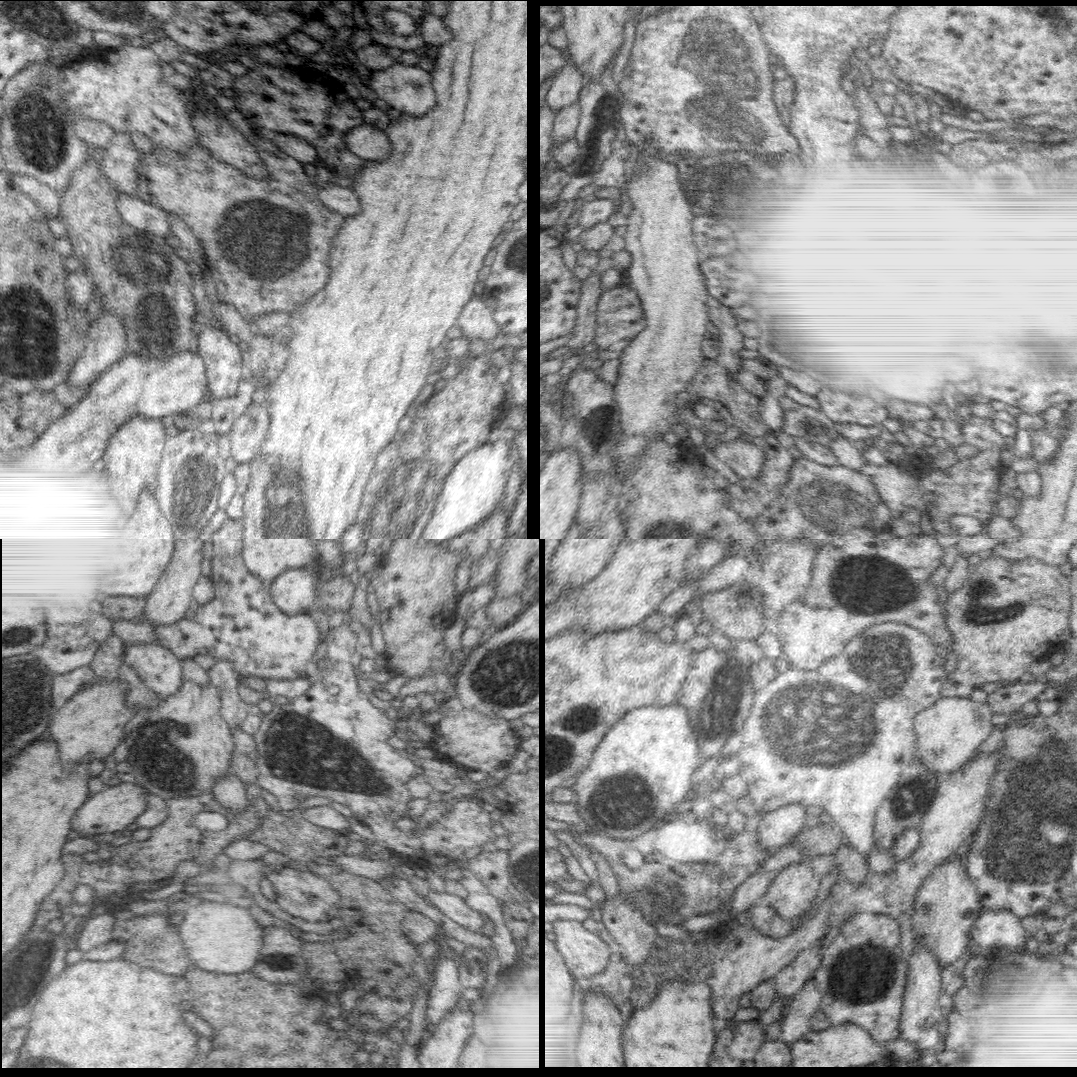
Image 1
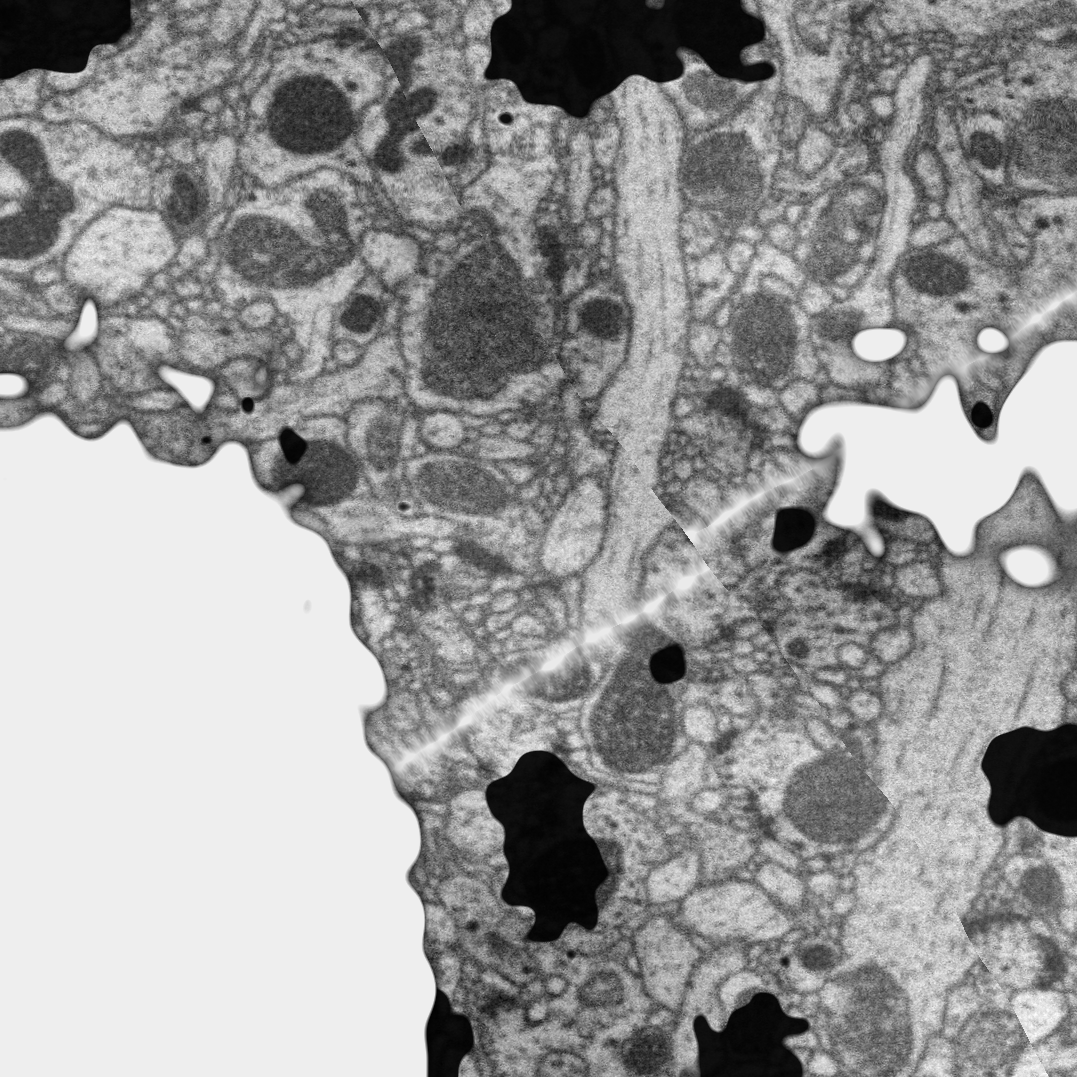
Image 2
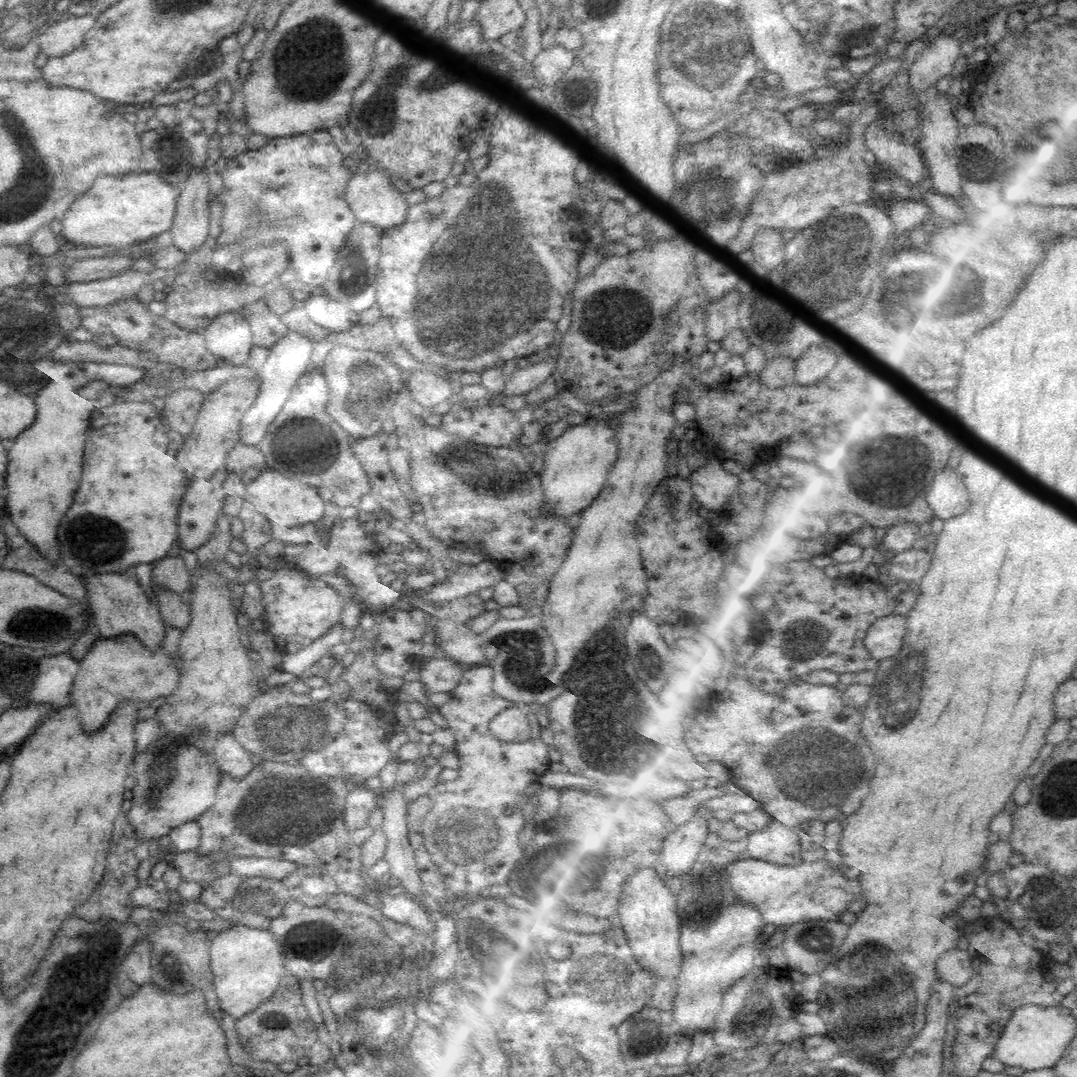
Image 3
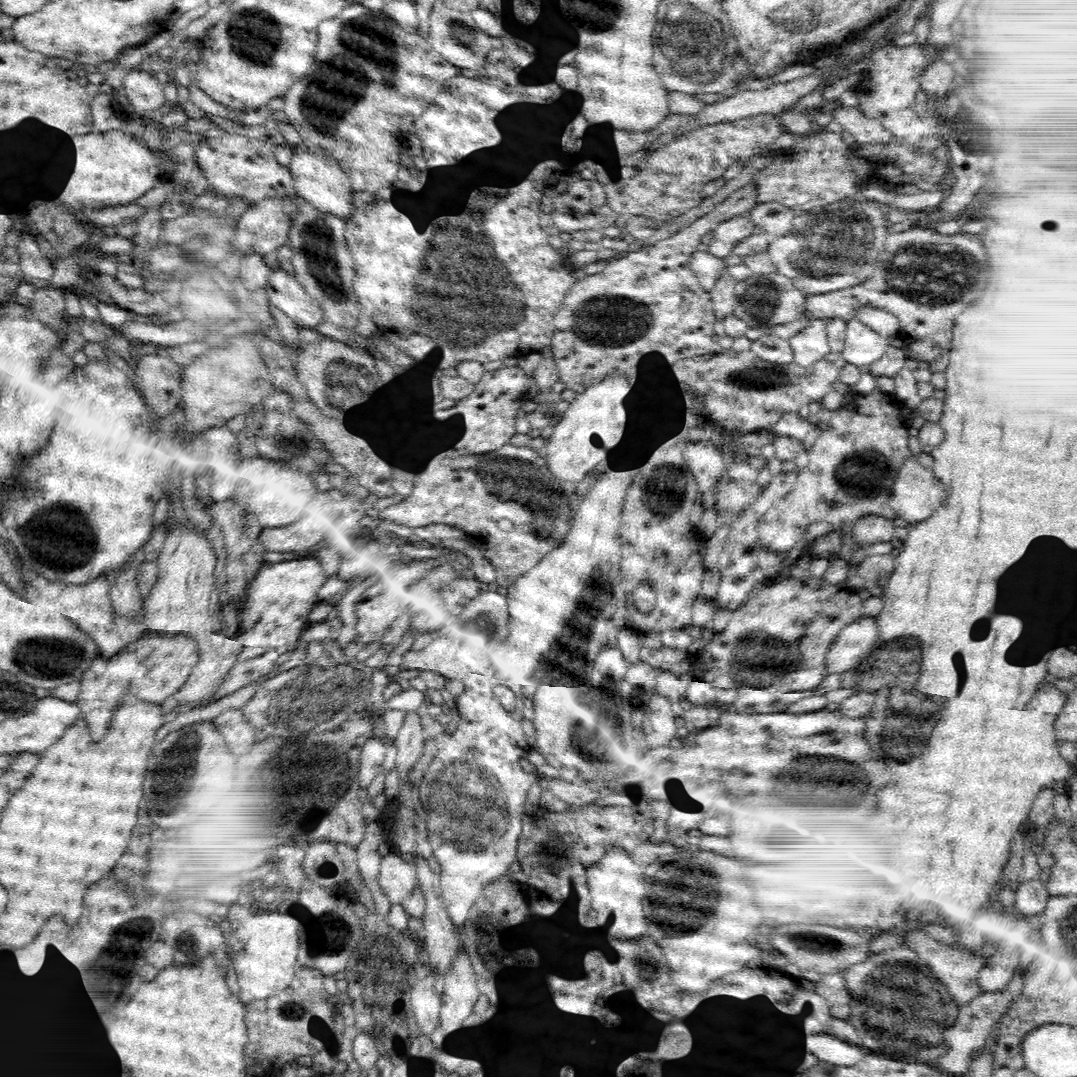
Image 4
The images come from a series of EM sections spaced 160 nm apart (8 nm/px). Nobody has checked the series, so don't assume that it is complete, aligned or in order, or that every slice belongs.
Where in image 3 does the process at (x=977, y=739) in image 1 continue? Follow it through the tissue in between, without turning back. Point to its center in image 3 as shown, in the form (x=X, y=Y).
(x=374, y=199)

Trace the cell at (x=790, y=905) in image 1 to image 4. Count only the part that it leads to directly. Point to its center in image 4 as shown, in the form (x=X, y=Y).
(x=206, y=303)

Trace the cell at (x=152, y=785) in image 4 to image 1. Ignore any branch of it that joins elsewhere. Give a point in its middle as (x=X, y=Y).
(x=110, y=810)

